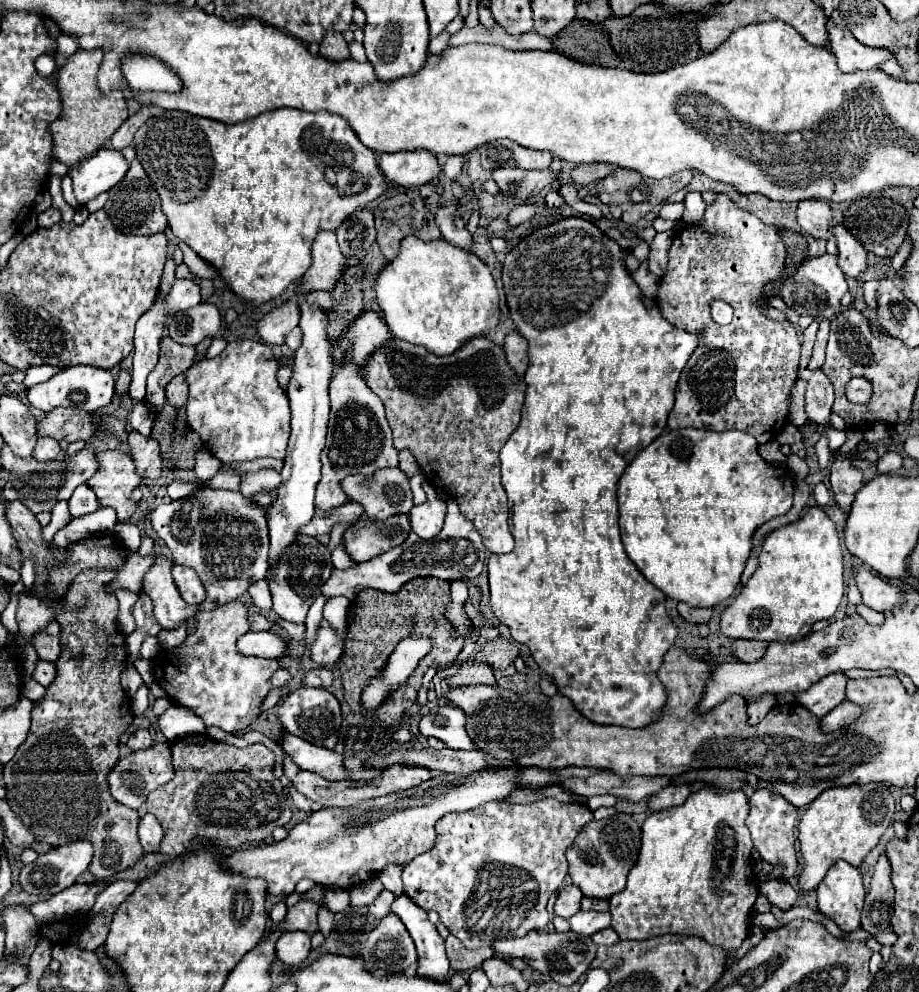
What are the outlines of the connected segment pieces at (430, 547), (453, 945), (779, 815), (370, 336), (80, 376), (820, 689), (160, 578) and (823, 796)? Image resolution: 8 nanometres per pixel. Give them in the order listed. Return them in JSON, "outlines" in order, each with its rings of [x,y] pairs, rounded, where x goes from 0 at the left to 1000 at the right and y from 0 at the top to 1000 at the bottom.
{"outlines":[[[[485,499],[485,507],[487,507],[487,519],[485,519],[483,533],[477,541],[457,543],[453,537],[446,537],[444,543],[435,551],[429,551],[427,555],[420,555],[418,559],[411,559],[403,566],[392,568],[390,574],[363,576],[350,592],[350,600],[355,604],[366,602],[366,600],[385,604],[398,592],[429,598],[442,586],[446,586],[450,582],[477,582],[477,584],[485,584],[485,586],[494,586],[494,584],[509,586],[509,584],[520,582],[527,574],[527,555],[529,555],[524,541],[518,537],[514,527],[501,519],[501,513],[492,501]]],[[[487,943],[487,947],[485,947],[485,961],[487,961],[487,967],[490,967],[490,975],[496,977],[496,979],[518,977],[518,975],[524,973],[527,967],[538,963],[535,955],[524,955],[524,957],[511,959],[494,943]]],[[[823,795],[820,801],[816,803],[816,822],[812,826],[812,832],[818,842],[820,856],[827,860],[827,864],[838,870],[840,874],[851,874],[851,888],[860,888],[868,884],[868,866],[866,866],[866,842],[864,842],[864,832],[866,832],[868,818],[864,811],[860,811],[851,801],[840,799],[838,795]]],[[[396,314],[390,318],[390,322],[372,336],[372,340],[368,344],[363,344],[359,348],[359,356],[363,362],[363,372],[366,366],[370,366],[370,362],[374,362],[374,350],[379,350],[376,346],[385,346],[385,360],[387,362],[387,370],[392,374],[392,378],[396,380],[396,366],[400,364],[400,358],[405,354],[409,354],[409,350],[420,350],[422,342],[427,340],[422,328],[418,326],[418,322],[413,320],[413,316],[409,314]]],[[[83,368],[76,372],[67,372],[61,376],[57,382],[35,388],[28,394],[28,400],[35,410],[52,416],[59,410],[81,410],[81,412],[91,412],[91,414],[104,414],[122,404],[122,394],[124,394],[124,380],[120,372],[107,372],[107,370],[96,370],[96,368]]],[[[918,678],[899,680],[897,684],[892,684],[892,689],[886,689],[873,701],[866,701],[866,705],[888,723],[897,723],[901,717],[905,717],[921,705],[918,701],[921,689],[923,682]]],[[[174,559],[170,564],[170,570],[157,582],[157,596],[168,606],[170,626],[181,636],[196,632],[215,614],[205,610],[196,602],[196,596],[192,596],[189,584],[185,580],[185,574],[187,574],[187,566],[181,559]]],[[[940,791],[905,793],[901,797],[894,797],[890,805],[879,811],[868,832],[868,848],[875,866],[875,876],[868,884],[871,896],[888,896],[897,886],[901,874],[912,866],[918,866],[925,872],[934,874],[971,830],[973,811],[975,809],[964,791],[955,791],[955,801],[942,799]]]]}

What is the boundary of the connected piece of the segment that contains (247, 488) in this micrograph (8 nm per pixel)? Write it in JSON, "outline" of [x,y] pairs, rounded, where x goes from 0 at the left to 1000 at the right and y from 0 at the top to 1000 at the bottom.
{"outline":[[[283,473],[276,477],[263,477],[261,479],[261,495],[268,501],[274,501],[276,497],[298,495],[305,489],[307,483],[300,473]]]}

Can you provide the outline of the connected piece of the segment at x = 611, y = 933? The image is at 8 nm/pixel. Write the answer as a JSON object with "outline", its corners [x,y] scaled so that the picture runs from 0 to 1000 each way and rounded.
{"outline":[[[662,934],[662,936],[655,936],[655,939],[646,941],[646,943],[644,943],[644,949],[646,949],[649,953],[666,953],[666,951],[672,951],[675,945],[670,943],[670,939],[668,939],[666,934]]]}

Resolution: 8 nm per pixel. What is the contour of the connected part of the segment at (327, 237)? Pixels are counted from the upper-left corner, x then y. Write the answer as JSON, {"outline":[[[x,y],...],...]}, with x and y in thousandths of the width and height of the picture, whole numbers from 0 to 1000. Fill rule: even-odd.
{"outline":[[[350,233],[339,247],[339,269],[329,279],[326,291],[331,295],[361,291],[361,287],[370,281],[374,273],[374,265],[376,261],[370,255],[366,237]]]}

